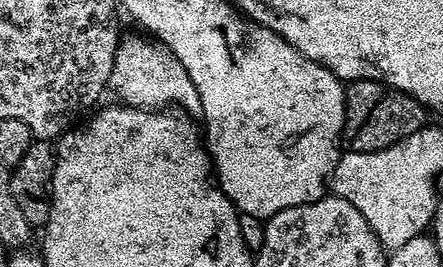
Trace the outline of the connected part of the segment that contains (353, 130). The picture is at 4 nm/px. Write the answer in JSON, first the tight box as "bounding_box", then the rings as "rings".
{"bounding_box":[342,78,426,154],"rings":[[[363,78],[361,82],[347,83],[344,103],[346,112],[343,114],[342,142],[353,154],[374,152],[392,146],[426,124],[425,107],[414,101],[409,94],[394,90],[382,82],[372,82],[368,78]]]}

